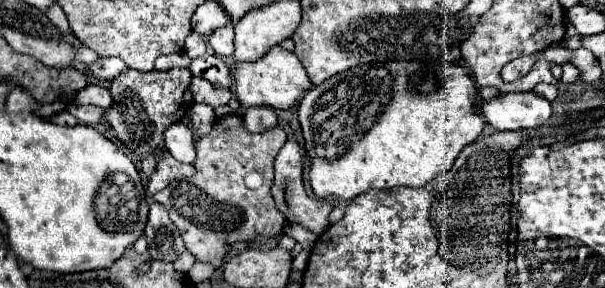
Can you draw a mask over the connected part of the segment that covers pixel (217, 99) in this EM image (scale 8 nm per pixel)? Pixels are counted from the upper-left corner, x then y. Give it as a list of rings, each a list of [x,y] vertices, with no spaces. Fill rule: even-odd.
[[[192,77],[190,91],[192,91],[196,103],[208,103],[212,109],[216,109],[220,105],[226,105],[230,101],[230,97],[232,97],[228,89],[216,89],[204,77]]]

